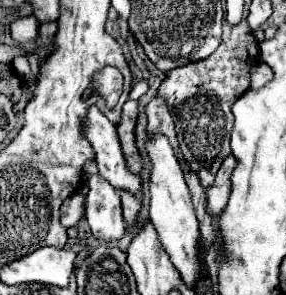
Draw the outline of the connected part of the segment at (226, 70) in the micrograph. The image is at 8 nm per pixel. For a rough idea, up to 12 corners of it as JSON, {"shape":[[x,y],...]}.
{"shape":[[243,17],[159,87],[205,189],[231,155],[231,105],[259,43]]}

